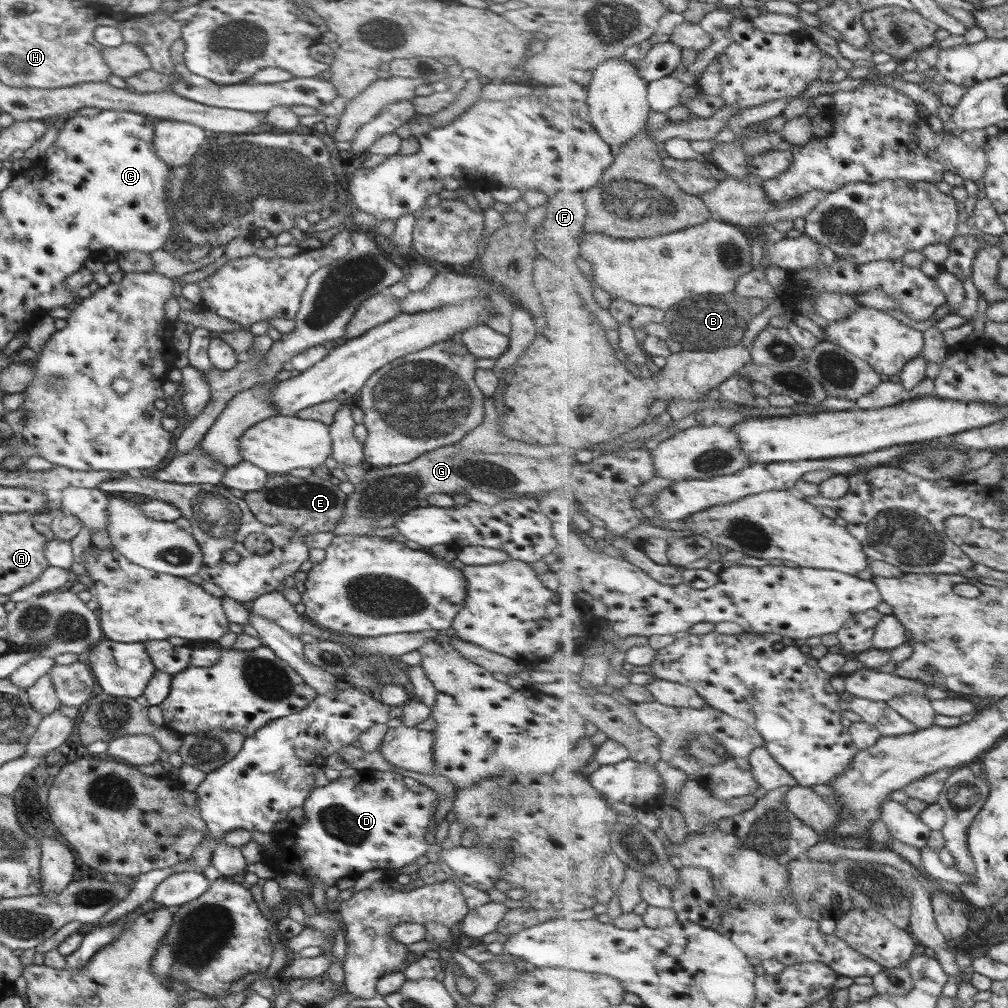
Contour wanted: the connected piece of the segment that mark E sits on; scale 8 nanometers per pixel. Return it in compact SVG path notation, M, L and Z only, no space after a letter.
M285 473L269 475L258 491L244 492L242 499L257 522L269 526L278 524L303 538L316 532L332 532L343 516L346 497L328 479L315 474L300 478Z

